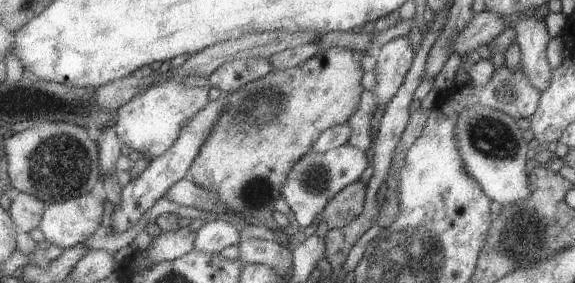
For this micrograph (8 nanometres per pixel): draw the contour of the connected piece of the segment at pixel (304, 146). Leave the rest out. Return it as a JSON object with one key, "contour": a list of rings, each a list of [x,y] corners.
{"contour":[[[413,18],[401,20],[393,27],[372,34],[371,46],[365,52],[331,46],[301,64],[285,70],[272,69],[239,90],[227,93],[227,106],[193,159],[188,179],[213,192],[231,212],[249,216],[273,230],[281,246],[288,246],[290,237],[273,221],[271,212],[291,166],[310,150],[323,130],[345,124],[359,108],[363,92],[362,57],[376,52],[387,41],[407,34],[412,26]]]}

